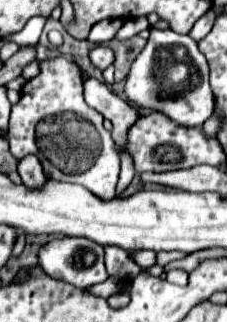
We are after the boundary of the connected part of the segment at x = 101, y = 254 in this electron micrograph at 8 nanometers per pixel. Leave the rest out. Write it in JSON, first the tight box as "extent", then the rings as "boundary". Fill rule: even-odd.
{"extent":[39,237,109,289],"boundary":[[[63,237],[63,239],[53,239],[41,245],[39,265],[49,277],[67,281],[79,289],[89,289],[91,285],[103,283],[109,277],[105,269],[105,247],[85,237]]]}

